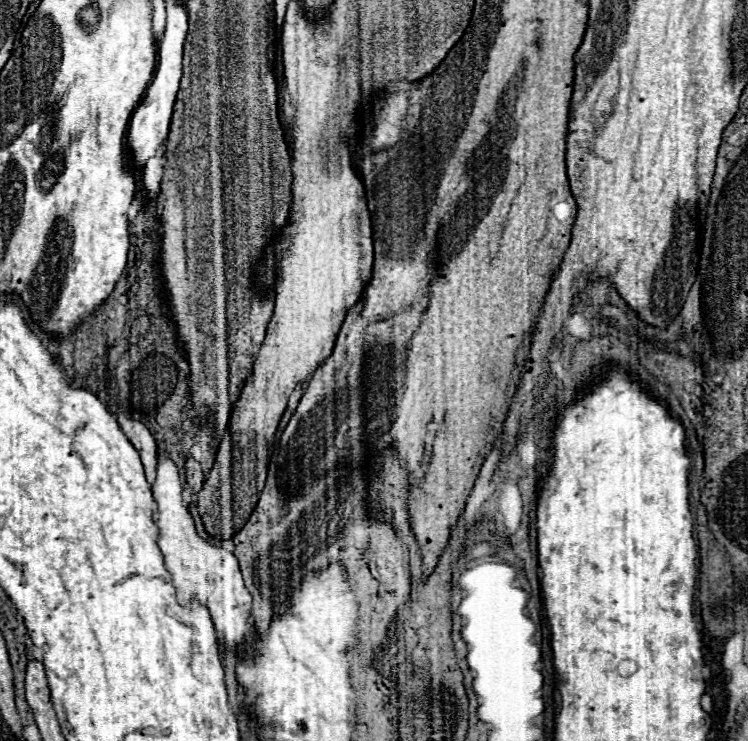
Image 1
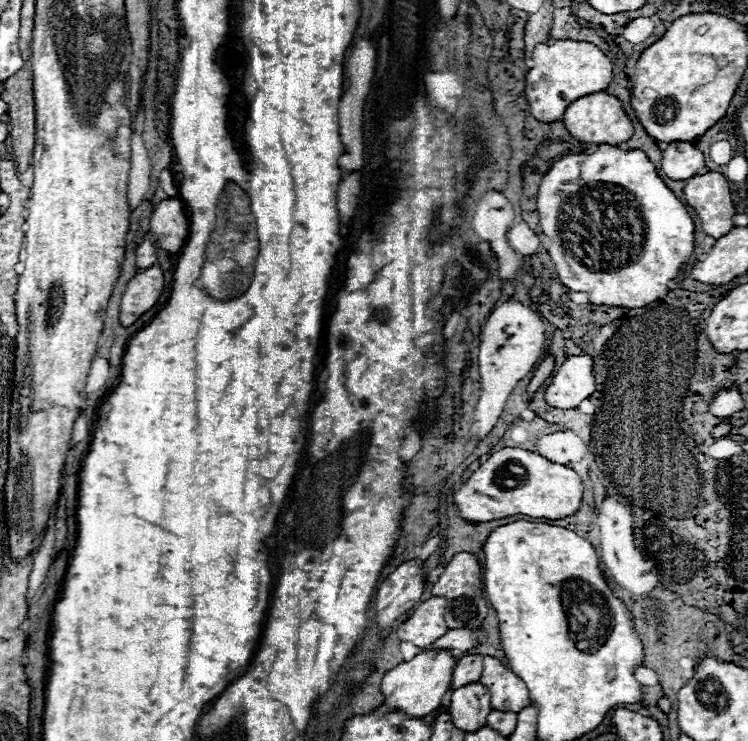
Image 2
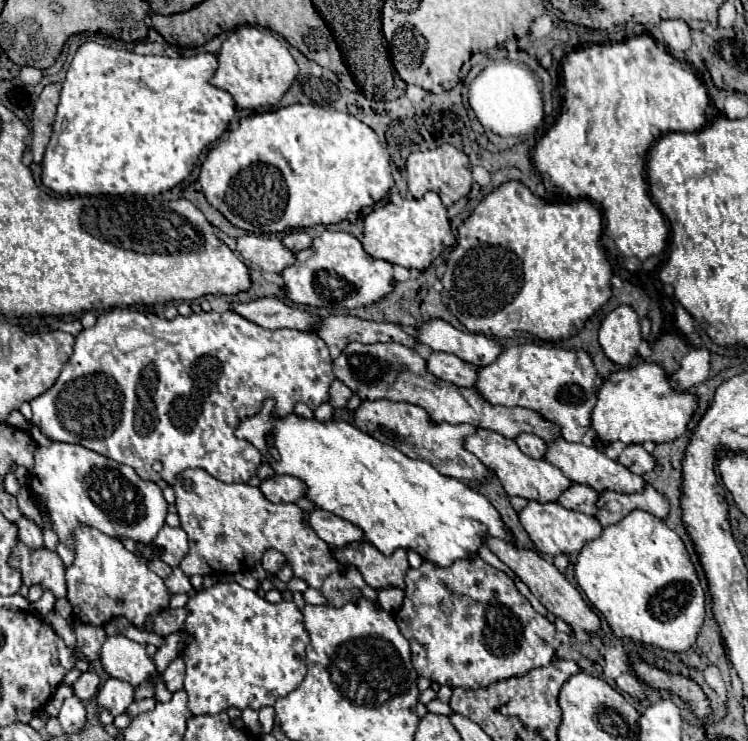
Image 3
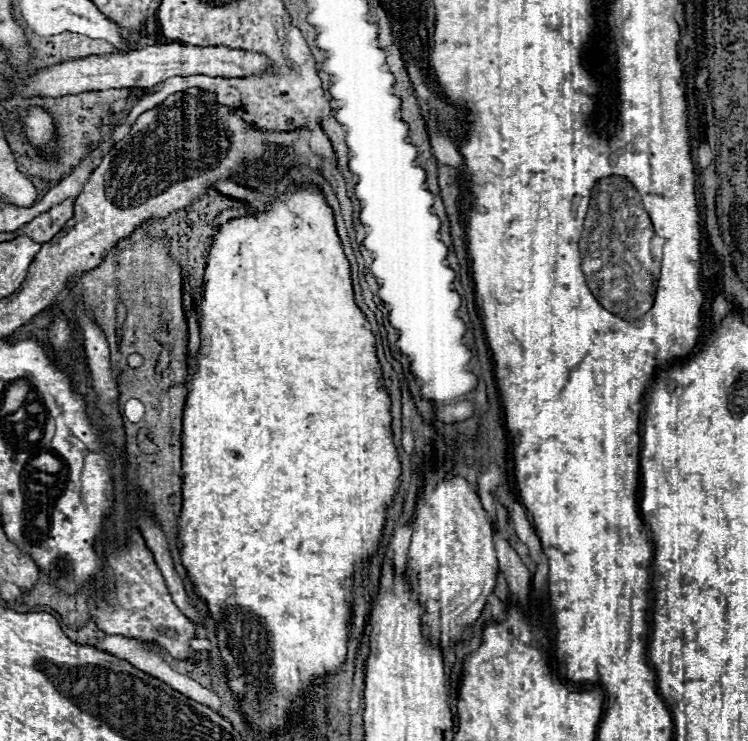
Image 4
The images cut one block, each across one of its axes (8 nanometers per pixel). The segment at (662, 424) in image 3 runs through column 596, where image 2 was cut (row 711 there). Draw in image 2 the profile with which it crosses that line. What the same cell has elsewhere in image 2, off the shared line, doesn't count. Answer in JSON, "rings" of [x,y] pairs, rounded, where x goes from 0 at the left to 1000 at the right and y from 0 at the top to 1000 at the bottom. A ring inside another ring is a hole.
{"rings":[[[570,877],[570,880],[561,880],[553,891],[532,896],[511,915],[508,931],[516,953],[524,958],[537,958],[545,969],[567,969],[583,961],[591,953],[594,937],[602,931],[607,896],[610,896],[610,888],[599,877],[591,877],[591,880]]]}

